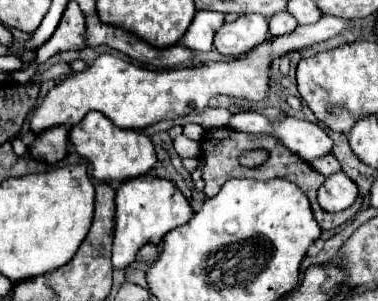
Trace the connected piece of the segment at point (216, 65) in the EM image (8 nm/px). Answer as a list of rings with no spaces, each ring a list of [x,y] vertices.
[[[323,16],[315,24],[299,26],[285,36],[273,36],[265,44],[259,44],[257,48],[249,50],[247,56],[239,56],[229,62],[205,62],[179,70],[145,70],[113,54],[103,54],[87,70],[79,74],[69,74],[65,80],[61,80],[55,88],[49,90],[49,94],[31,118],[31,128],[33,132],[43,132],[45,128],[61,124],[75,126],[87,112],[97,110],[121,128],[143,130],[155,122],[185,116],[191,110],[205,110],[209,100],[219,94],[249,102],[261,102],[269,96],[269,68],[277,58],[337,36],[347,28],[347,24],[349,22],[343,18]]]

